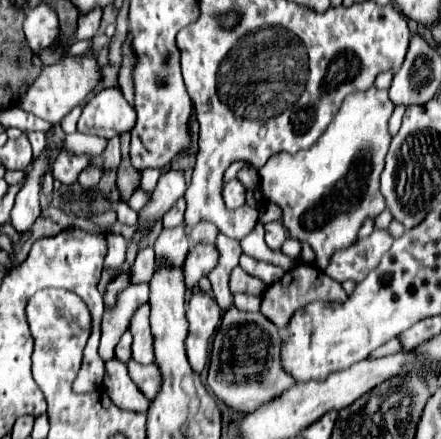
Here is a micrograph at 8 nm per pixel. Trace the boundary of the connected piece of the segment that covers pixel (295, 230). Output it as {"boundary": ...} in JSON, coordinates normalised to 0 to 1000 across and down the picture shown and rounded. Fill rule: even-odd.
{"boundary":[[[837,200],[819,214],[791,214],[760,260],[755,278],[741,287],[737,305],[683,351],[628,351],[592,387],[592,424],[605,460],[637,469],[642,515],[660,542],[696,551],[714,574],[714,606],[737,615],[746,588],[778,565],[791,565],[810,547],[810,528],[832,492],[859,492],[873,478],[873,451],[859,437],[859,401],[868,392],[873,351],[882,342],[882,269],[896,251],[896,237],[882,223],[882,205]]]}

